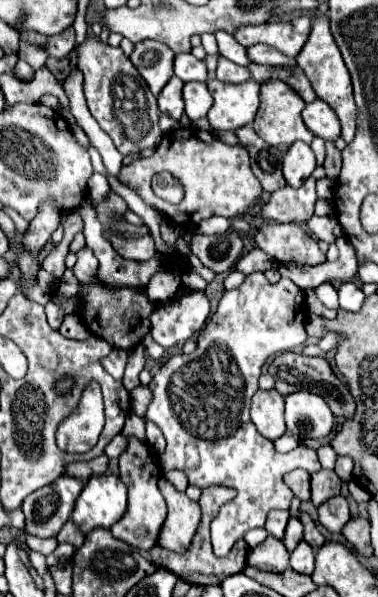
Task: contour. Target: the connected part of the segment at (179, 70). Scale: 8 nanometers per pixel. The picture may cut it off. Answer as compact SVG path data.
M180 53L174 59L174 75L182 79L184 83L188 81L206 81L206 63L196 59L192 53Z

